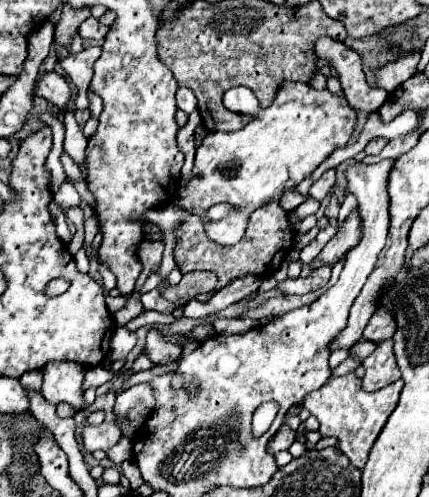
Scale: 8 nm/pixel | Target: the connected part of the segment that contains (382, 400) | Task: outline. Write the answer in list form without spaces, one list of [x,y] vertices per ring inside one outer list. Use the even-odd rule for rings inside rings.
[[[351,372],[345,376],[331,376],[319,390],[313,390],[305,396],[303,408],[311,412],[321,424],[319,432],[323,436],[339,438],[339,450],[349,458],[349,462],[357,468],[363,468],[369,456],[373,442],[383,430],[389,414],[395,410],[399,402],[399,392],[403,388],[403,380],[397,380],[377,392],[363,392],[359,378]]]

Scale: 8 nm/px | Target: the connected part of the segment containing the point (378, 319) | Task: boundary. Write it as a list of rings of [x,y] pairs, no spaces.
[[[379,310],[379,312],[375,312],[375,316],[371,316],[371,320],[363,332],[363,338],[371,340],[371,342],[383,342],[383,340],[393,338],[395,328],[397,328],[395,316],[389,310]]]

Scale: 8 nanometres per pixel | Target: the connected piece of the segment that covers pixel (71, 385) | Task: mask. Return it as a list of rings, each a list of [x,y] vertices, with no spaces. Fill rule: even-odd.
[[[51,362],[43,368],[43,396],[51,404],[67,402],[75,410],[85,406],[81,394],[85,368],[75,362]]]

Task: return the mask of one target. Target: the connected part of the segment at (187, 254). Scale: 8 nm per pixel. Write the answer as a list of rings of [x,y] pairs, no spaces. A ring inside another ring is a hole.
[[[267,202],[265,206],[257,208],[251,214],[249,226],[245,236],[235,244],[235,246],[219,246],[211,240],[207,240],[205,232],[203,232],[203,222],[197,216],[187,216],[183,218],[177,226],[175,226],[175,262],[179,266],[179,270],[191,272],[191,270],[211,270],[217,274],[219,282],[215,286],[213,292],[207,294],[197,294],[199,302],[209,302],[213,298],[213,294],[221,288],[225,288],[229,282],[253,274],[259,278],[271,276],[283,262],[283,258],[287,256],[287,252],[293,248],[293,240],[295,240],[295,230],[287,218],[287,212],[279,206],[279,202]]]

